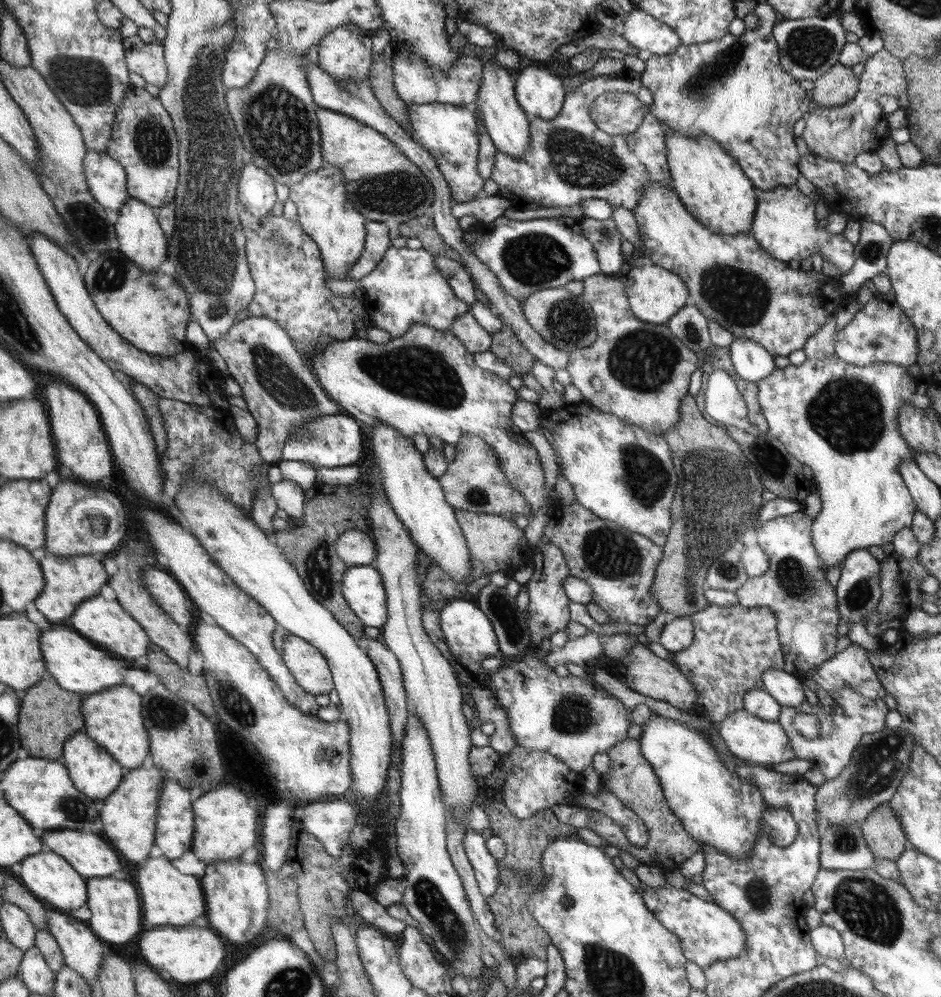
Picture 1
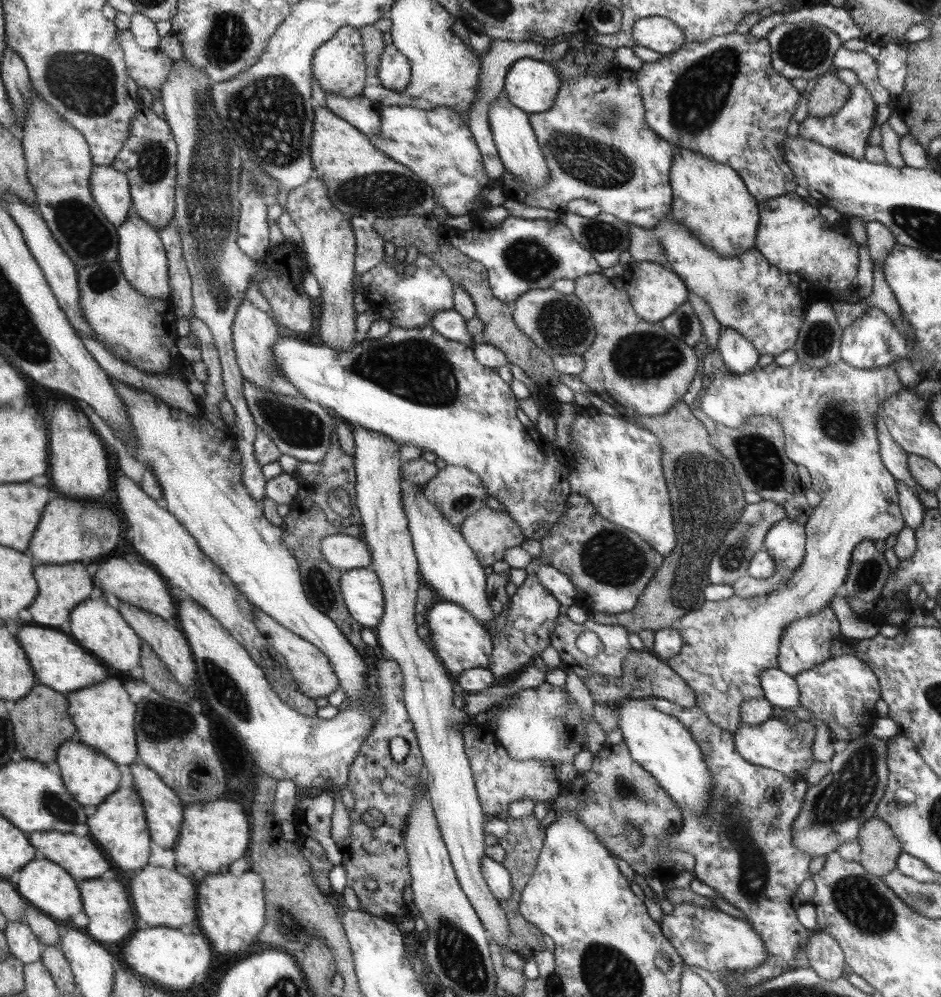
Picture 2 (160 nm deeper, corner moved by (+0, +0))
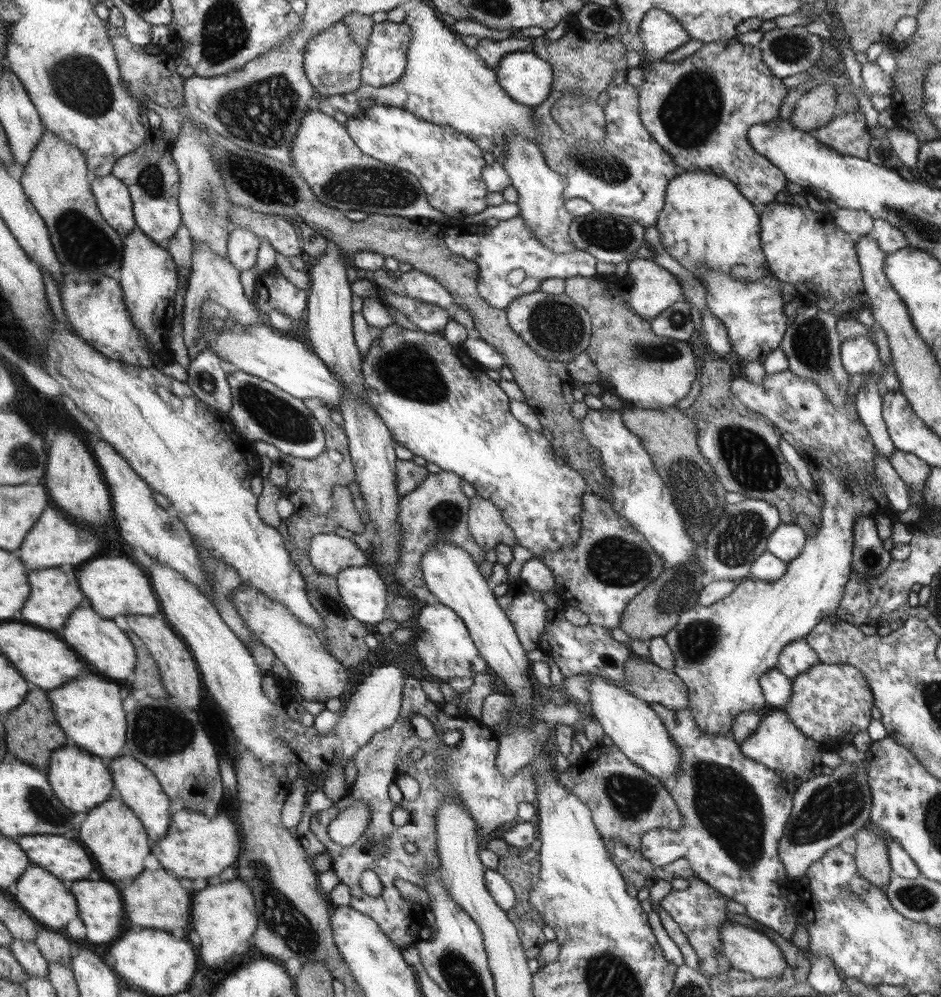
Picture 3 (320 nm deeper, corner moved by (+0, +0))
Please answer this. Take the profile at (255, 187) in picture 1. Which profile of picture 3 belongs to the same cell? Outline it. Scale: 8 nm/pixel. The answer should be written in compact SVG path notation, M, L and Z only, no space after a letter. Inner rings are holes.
M234 228L227 242L227 259L239 270L256 265L259 238L249 228Z

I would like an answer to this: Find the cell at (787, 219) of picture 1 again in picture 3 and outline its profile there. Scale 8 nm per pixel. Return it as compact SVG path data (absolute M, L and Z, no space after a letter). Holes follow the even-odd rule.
M782 197L766 204L759 219L762 221L762 249L771 274L781 282L792 284L798 291L797 295L807 302L806 306L816 306L833 314L837 320L857 319L862 305L869 302L869 297L865 294L858 248L855 248L856 240L851 233L844 232L834 222L832 213L792 206L792 201Z

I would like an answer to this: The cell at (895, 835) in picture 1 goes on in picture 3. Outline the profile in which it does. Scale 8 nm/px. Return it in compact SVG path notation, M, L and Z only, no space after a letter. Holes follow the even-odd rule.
M867 827L854 835L857 847L853 856L858 865L859 875L876 887L885 888L894 876L885 838Z

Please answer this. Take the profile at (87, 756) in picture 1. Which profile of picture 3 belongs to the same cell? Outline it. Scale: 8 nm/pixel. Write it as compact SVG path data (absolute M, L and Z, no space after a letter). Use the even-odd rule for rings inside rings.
M74 744L68 748L52 751L49 767L45 771L53 788L52 792L55 792L68 810L76 814L88 812L102 802L106 802L115 788L114 778L106 760Z

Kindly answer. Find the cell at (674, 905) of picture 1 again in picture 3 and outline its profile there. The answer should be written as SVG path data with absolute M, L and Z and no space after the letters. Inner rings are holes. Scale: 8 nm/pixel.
M727 922L720 934L723 953L735 970L752 973L752 977L760 979L772 979L782 977L789 968L780 947L766 933Z

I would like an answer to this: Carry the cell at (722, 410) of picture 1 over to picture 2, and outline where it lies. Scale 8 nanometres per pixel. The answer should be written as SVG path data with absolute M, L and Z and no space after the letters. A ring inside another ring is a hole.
M842 360L823 369L800 361L788 368L771 363L743 375L718 373L711 378L701 398L703 411L712 420L732 428L740 426L748 417L768 415L776 419L786 433L787 456L797 465L808 468L811 488L822 496L822 502L815 507L805 525L806 558L787 581L780 583L771 593L759 597L734 594L726 600L709 600L702 608L690 611L677 621L678 633L684 638L683 647L667 663L694 689L698 701L696 707L703 709L707 717L720 728L734 734L742 720L742 704L764 696L762 674L769 668L779 668L779 647L784 631L795 620L823 610L834 596L841 593L847 582L855 548L864 540L876 542L886 540L891 535L896 536L906 527L897 479L879 455L878 428L875 423L882 404L904 388L892 366L864 370Z

